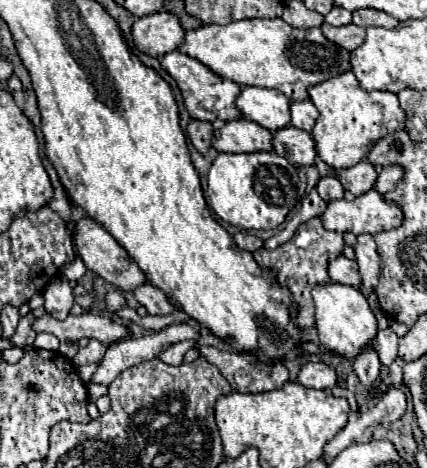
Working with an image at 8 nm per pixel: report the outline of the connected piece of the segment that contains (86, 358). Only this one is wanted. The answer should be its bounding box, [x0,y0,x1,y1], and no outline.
[72,339,106,367]

